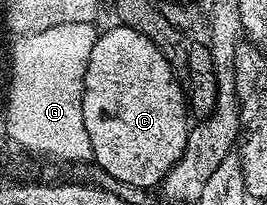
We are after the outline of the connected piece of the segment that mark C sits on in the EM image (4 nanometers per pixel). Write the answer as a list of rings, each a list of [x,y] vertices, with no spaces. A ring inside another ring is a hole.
[[[114,25],[110,31],[102,30],[98,34],[97,40],[94,41],[93,49],[91,51],[89,65],[85,73],[85,90],[82,93],[82,111],[83,119],[86,121],[86,129],[89,134],[90,145],[93,147],[93,159],[96,166],[111,175],[131,185],[139,185],[140,187],[147,187],[150,189],[156,188],[164,179],[165,174],[171,170],[175,165],[175,161],[179,161],[179,157],[183,153],[183,149],[187,145],[187,137],[189,136],[189,129],[191,126],[190,116],[187,114],[187,104],[185,101],[185,93],[182,84],[173,76],[173,67],[169,63],[164,51],[157,47],[145,35],[140,35],[135,29],[130,27],[122,27]]]

